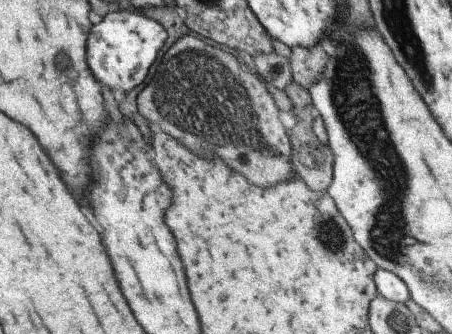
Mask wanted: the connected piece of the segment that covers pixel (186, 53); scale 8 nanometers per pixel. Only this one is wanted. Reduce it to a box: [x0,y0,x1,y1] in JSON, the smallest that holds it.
[137,35,296,187]

